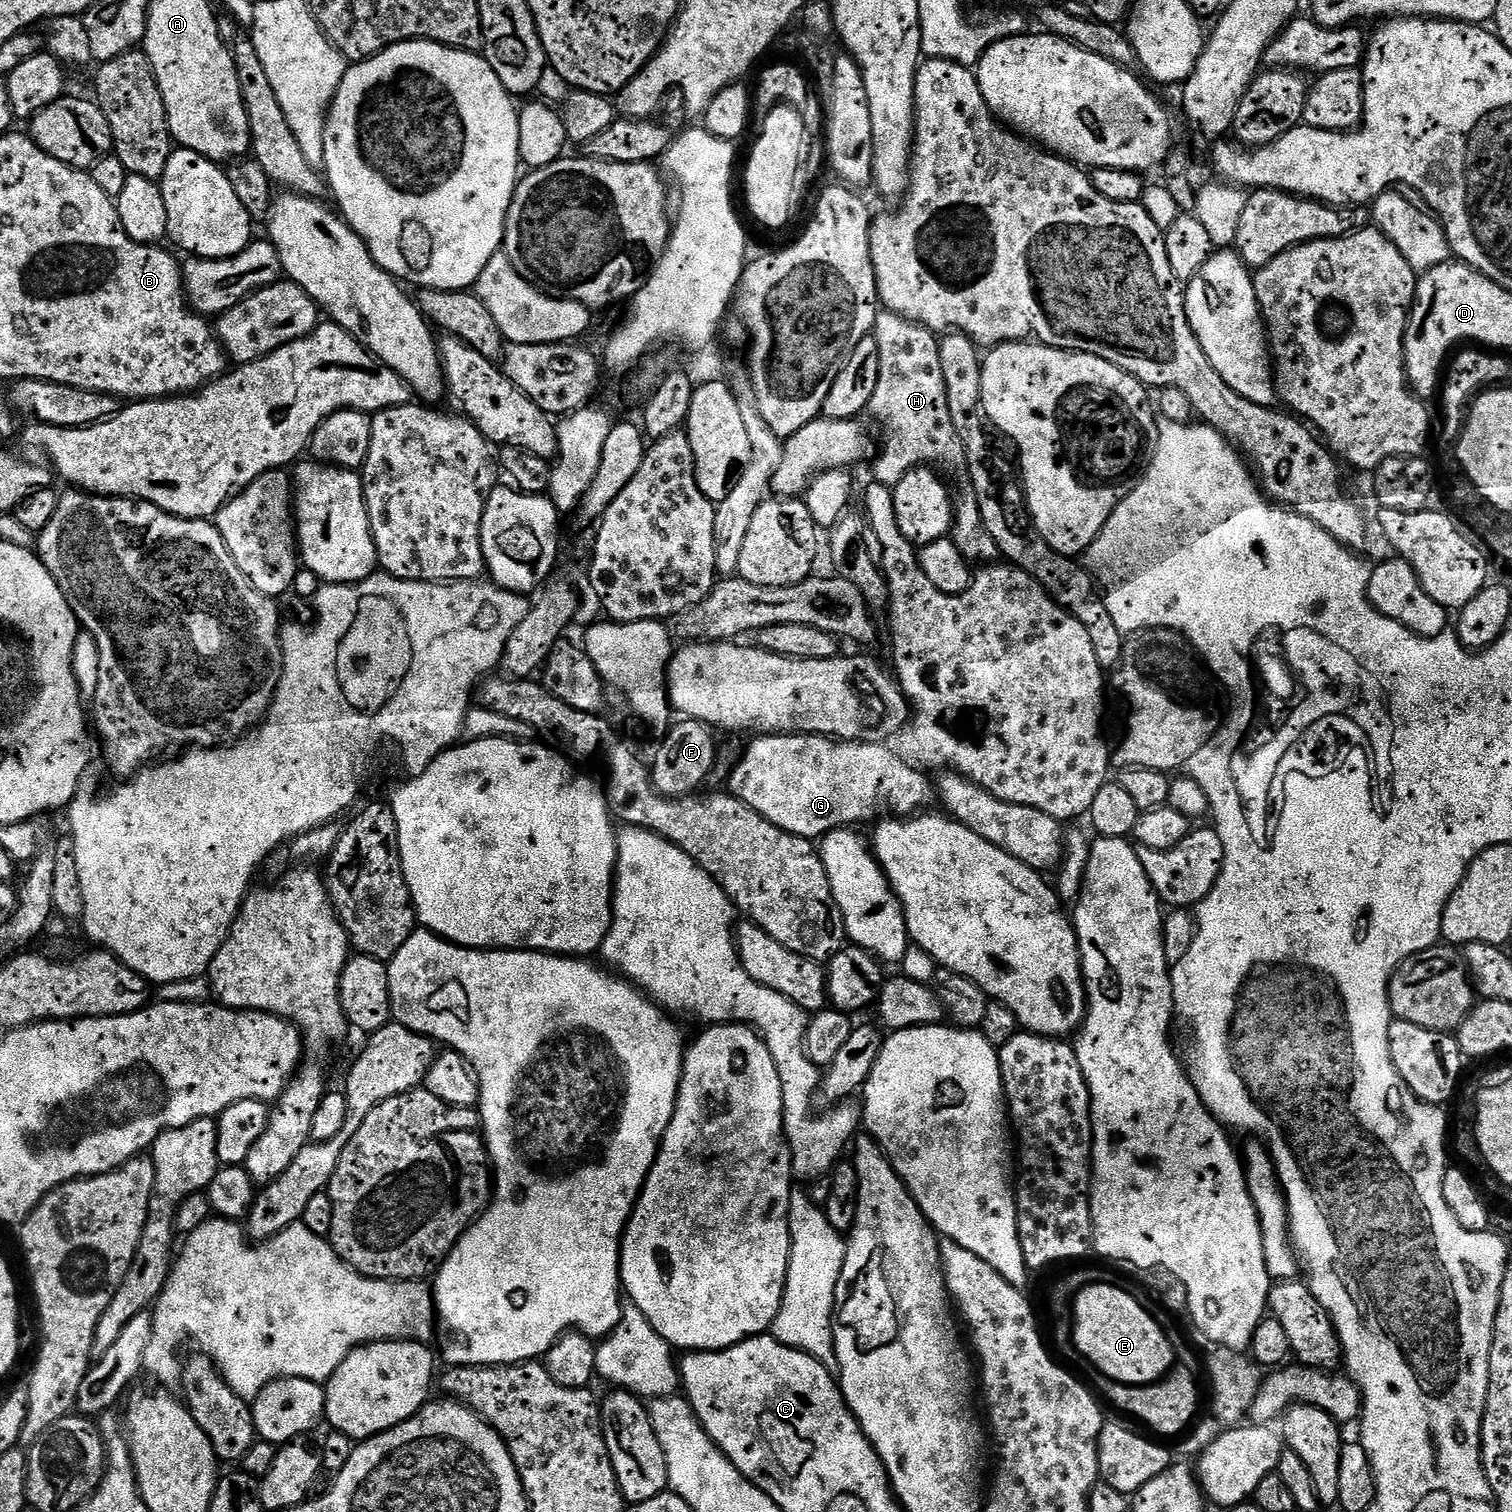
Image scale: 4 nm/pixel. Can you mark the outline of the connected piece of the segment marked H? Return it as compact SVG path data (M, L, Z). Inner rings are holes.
M880 310L876 313L874 335L878 342L878 386L874 386L874 398L868 403L871 415L884 416L884 426L888 432L888 440L880 457L876 460L872 472L875 483L894 486L907 472L917 466L937 466L945 464L948 468L961 467L964 464L964 447L954 430L954 422L950 422L950 406L946 398L946 378L942 378L942 358L937 333L926 326L896 312Z

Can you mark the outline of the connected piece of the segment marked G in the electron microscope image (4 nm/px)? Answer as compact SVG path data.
M760 734L744 752L744 761L729 778L731 795L746 802L762 818L795 836L815 841L837 828L860 826L863 820L875 821L885 814L911 818L923 813L934 800L934 784L916 768L911 768L894 749L883 744L861 744L858 740L838 740L831 736L807 734Z

